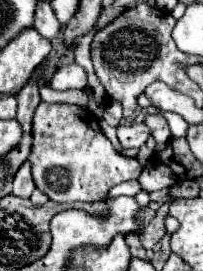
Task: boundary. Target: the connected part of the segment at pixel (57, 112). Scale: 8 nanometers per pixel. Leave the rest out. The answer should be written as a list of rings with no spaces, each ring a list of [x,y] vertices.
[[[40,102],[34,114],[34,124],[32,124],[32,136],[34,136],[34,146],[30,154],[32,162],[32,178],[36,182],[36,188],[42,190],[50,200],[54,202],[98,202],[106,200],[108,192],[126,180],[136,180],[142,172],[142,166],[134,158],[120,156],[110,140],[102,134],[98,120],[84,108],[78,106],[68,106],[68,104],[46,104]]]

